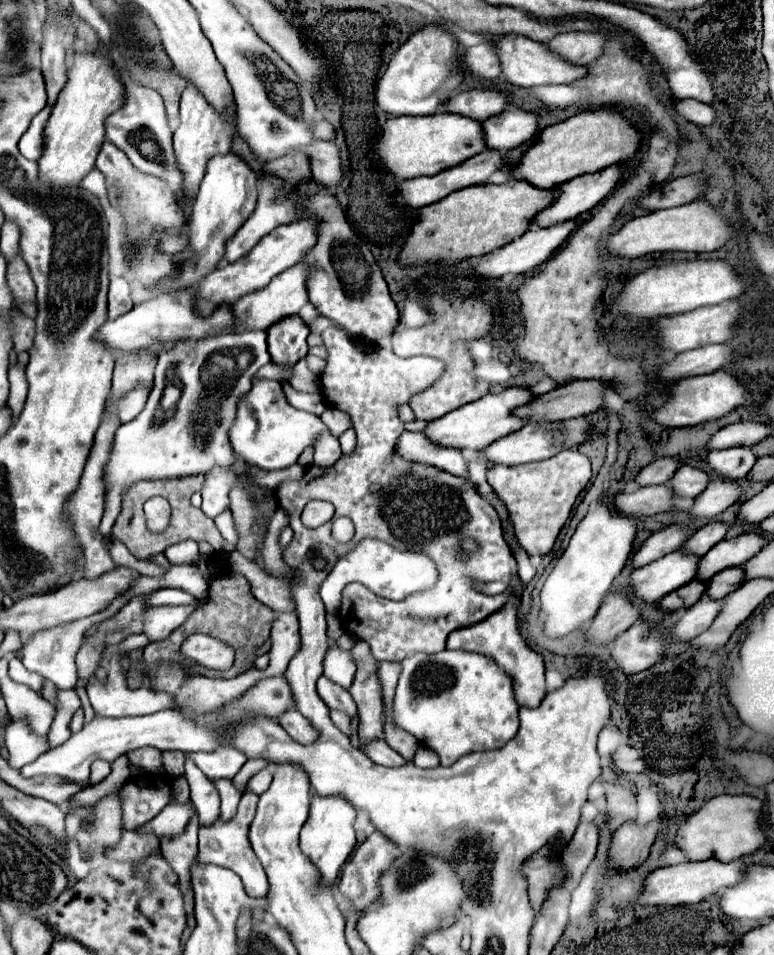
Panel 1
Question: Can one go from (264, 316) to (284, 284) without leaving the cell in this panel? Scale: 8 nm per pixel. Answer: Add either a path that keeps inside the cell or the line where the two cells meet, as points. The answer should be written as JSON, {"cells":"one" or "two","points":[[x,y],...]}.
{"cells":"one","points":[[269,300]]}

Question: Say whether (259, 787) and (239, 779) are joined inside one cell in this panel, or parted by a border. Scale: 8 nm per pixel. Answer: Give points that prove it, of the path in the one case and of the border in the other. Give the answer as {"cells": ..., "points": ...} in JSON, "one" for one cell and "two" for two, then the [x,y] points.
{"cells":"two","points":[[247,789],[248,780],[250,780],[252,776],[255,776],[258,772],[260,772],[260,770],[263,770],[264,768],[270,768]]}

